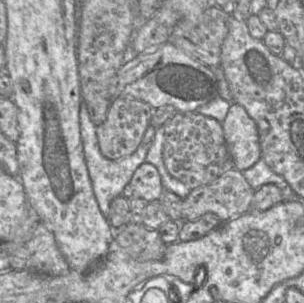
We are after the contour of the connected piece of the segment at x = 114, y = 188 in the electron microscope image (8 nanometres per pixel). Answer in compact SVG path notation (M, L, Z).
M83 99L81 100L79 107L79 124L85 163L92 183L94 196L101 213L109 221L109 208L111 201L122 195L124 187L130 182L135 170L145 162L150 145L145 145L141 142L132 154L121 159L111 160L103 156L100 151L96 135L96 126L90 119L87 105Z

